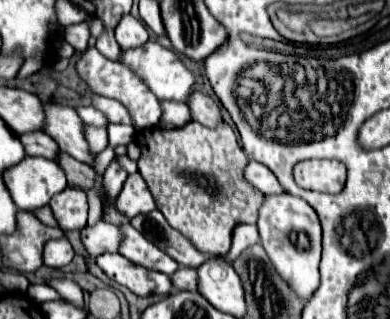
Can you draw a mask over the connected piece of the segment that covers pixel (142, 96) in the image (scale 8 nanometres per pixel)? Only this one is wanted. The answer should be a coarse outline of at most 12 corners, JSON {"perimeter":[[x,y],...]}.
{"perimeter":[[88,48],[76,62],[94,94],[120,100],[136,128],[162,118],[160,100],[126,64]]}

